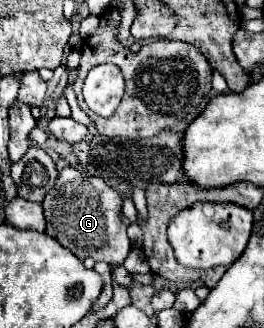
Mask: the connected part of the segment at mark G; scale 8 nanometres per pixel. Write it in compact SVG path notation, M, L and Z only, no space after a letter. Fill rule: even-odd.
M71 166L59 172L55 188L45 196L43 210L47 218L47 234L69 248L77 258L103 260L107 264L123 264L131 252L131 240L127 238L127 226L121 220L123 200L119 192L107 186L97 176L87 176Z

